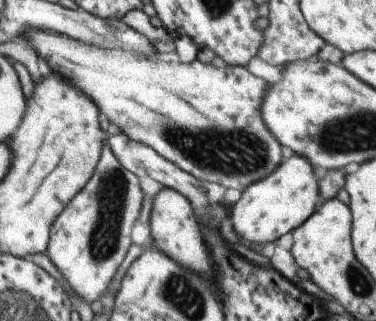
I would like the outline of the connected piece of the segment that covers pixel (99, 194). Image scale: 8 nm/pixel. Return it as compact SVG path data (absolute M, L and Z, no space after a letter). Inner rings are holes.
M103 140L101 156L97 160L97 166L93 168L91 178L55 218L45 251L49 262L59 270L61 278L65 278L65 282L69 284L69 290L73 290L74 296L81 298L88 305L101 298L101 294L105 292L111 278L116 274L117 268L122 264L131 246L131 226L141 209L142 197L138 178L119 164L115 156L111 154L107 142Z

